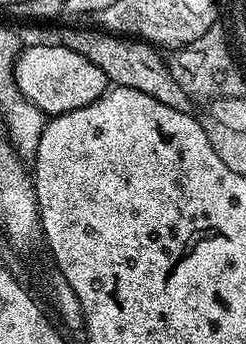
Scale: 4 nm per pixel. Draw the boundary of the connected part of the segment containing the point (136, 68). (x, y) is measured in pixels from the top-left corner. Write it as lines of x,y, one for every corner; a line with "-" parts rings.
31,26
35,28
19,28
17,35
23,48
33,46
53,46
63,44
69,50
77,50
81,58
89,58
93,66
97,66
106,74
112,85
129,90
141,90
141,94
149,94
149,98
157,98
157,102
165,102
165,106
173,106
173,110
191,112
193,102
177,86
173,79
170,63
164,53
153,44
138,38
117,36
113,32
92,28
63,28
67,26

